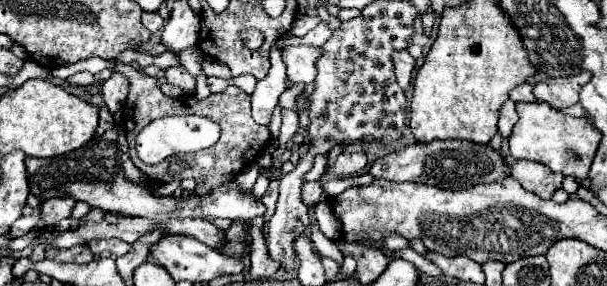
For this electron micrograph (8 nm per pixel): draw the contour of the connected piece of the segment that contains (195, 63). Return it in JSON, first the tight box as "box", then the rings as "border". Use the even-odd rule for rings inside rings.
{"box":[178,47,202,75],"border":[[[196,47],[182,51],[182,53],[178,55],[178,61],[180,61],[182,67],[186,67],[186,71],[188,71],[190,75],[198,75],[198,73],[202,71],[202,53],[200,53]]]}

